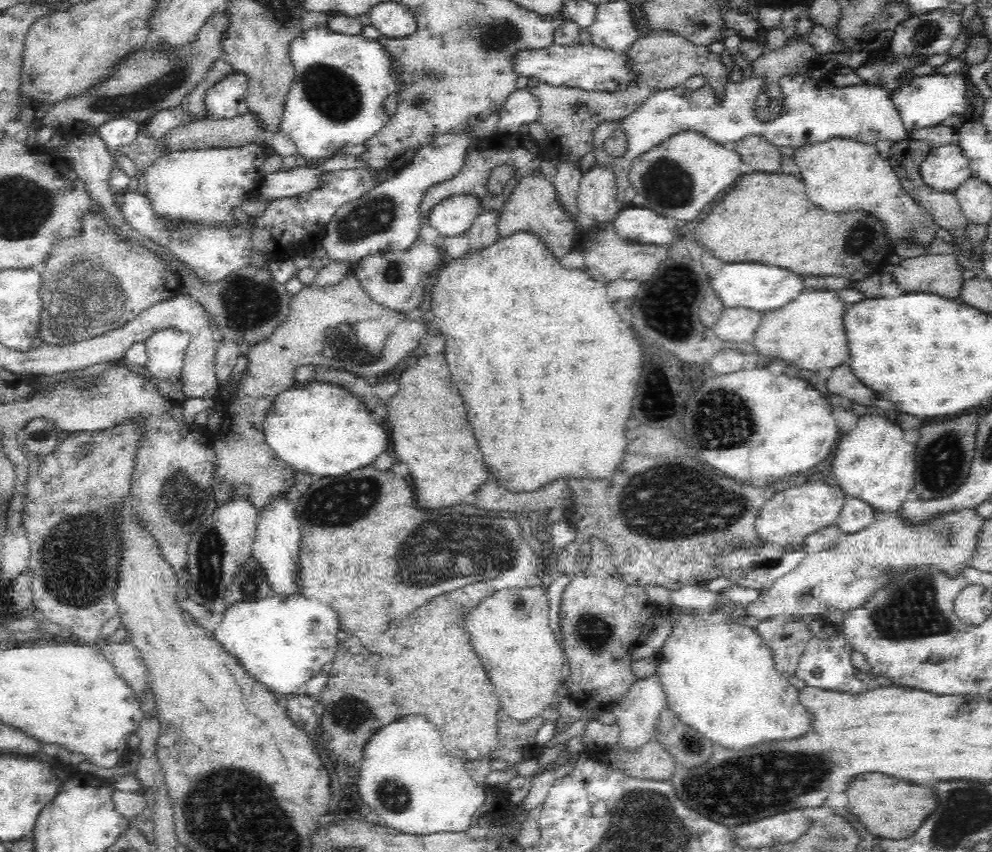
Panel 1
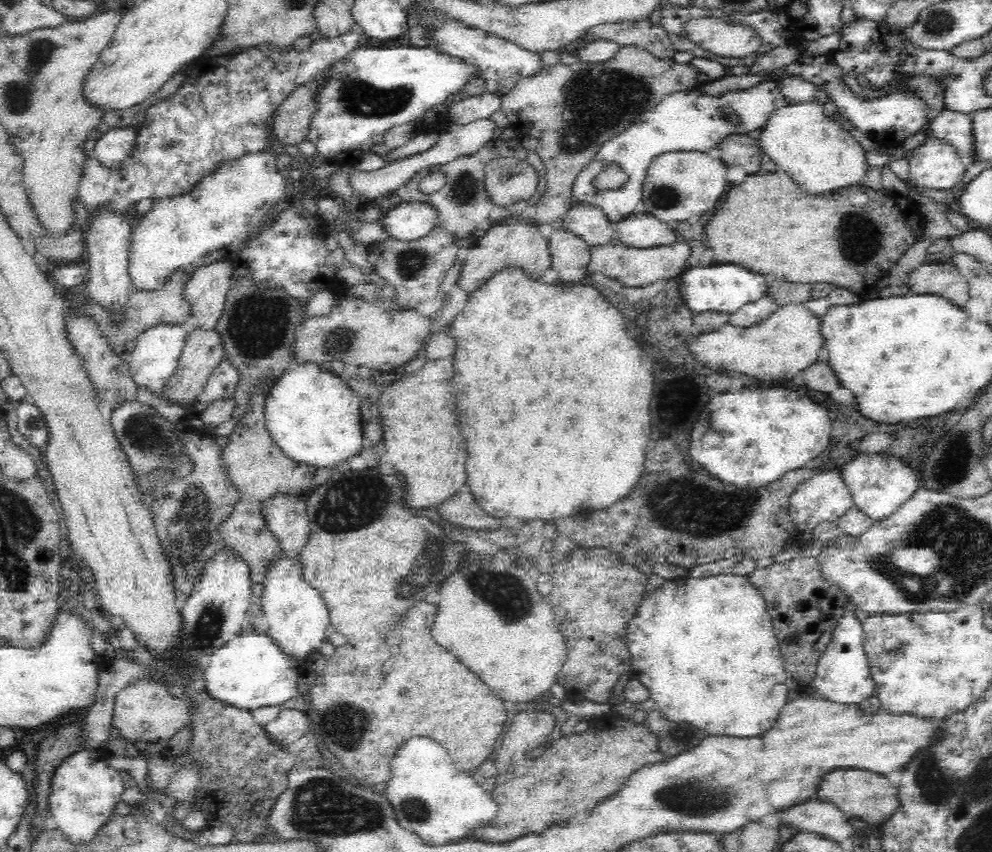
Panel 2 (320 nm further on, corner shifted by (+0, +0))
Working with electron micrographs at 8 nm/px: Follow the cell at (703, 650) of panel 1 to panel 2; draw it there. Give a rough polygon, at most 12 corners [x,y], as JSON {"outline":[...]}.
{"outline":[[745,576],[665,580],[630,677],[669,721],[760,736],[788,702]]}

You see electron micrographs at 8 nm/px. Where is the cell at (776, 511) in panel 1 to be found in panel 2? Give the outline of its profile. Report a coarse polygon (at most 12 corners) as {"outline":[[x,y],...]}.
{"outline":[[819,470],[788,497],[787,516],[808,544],[853,498],[841,473]]}

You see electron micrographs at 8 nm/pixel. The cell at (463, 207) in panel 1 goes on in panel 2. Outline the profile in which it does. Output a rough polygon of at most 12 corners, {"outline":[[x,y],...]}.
{"outline":[[401,202],[382,226],[391,238],[418,241],[438,227],[428,202]]}

